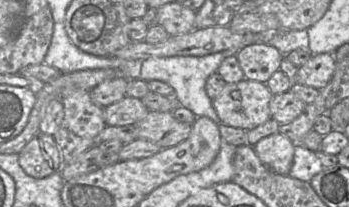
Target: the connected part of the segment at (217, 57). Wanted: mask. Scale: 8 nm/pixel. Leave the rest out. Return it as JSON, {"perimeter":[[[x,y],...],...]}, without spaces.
{"perimeter":[[[226,50],[205,56],[151,57],[141,61],[139,79],[143,81],[163,81],[174,89],[174,99],[178,106],[189,109],[196,117],[208,117],[216,124],[221,123],[212,100],[206,93],[208,77],[217,72],[222,61],[239,50]]]}

